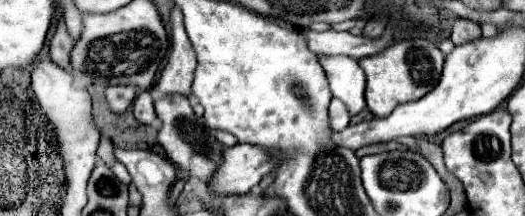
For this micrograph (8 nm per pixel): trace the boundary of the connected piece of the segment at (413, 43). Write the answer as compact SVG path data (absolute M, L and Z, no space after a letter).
M406 37L392 41L388 49L382 53L370 55L366 59L360 59L358 65L366 73L368 85L366 85L366 103L368 109L376 117L386 117L390 115L398 105L416 101L430 93L434 85L438 85L440 75L442 75L442 65L444 65L444 53L438 49L438 45L430 39L424 37Z

